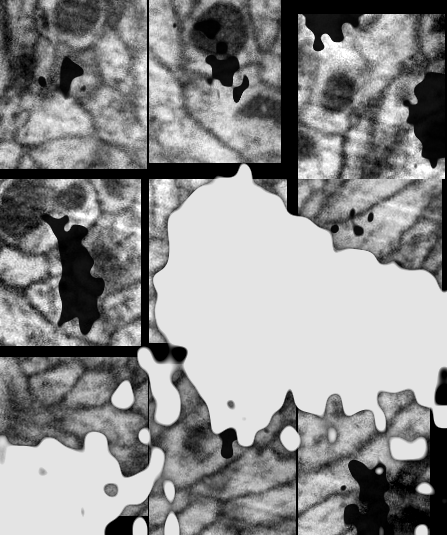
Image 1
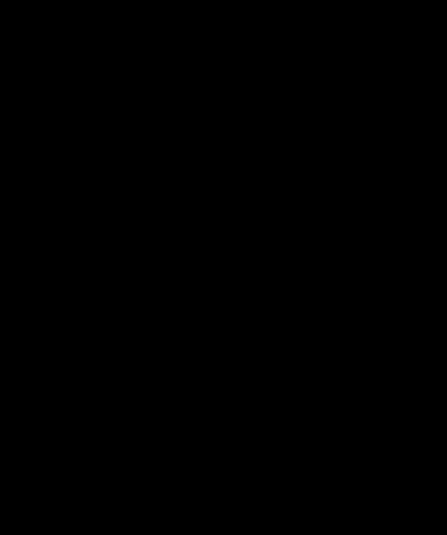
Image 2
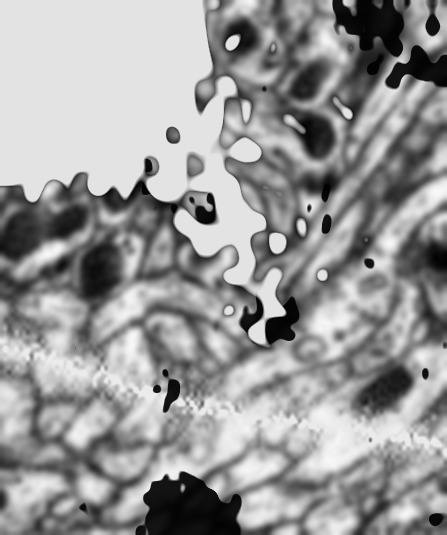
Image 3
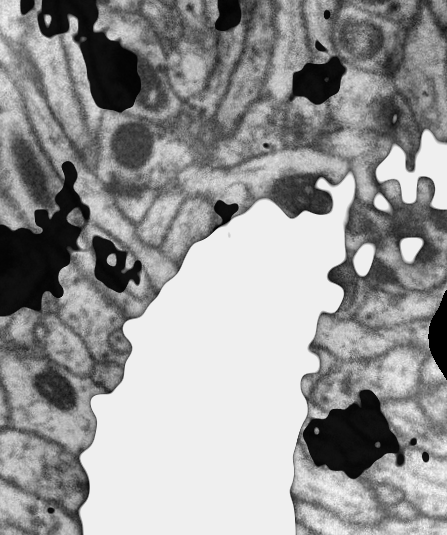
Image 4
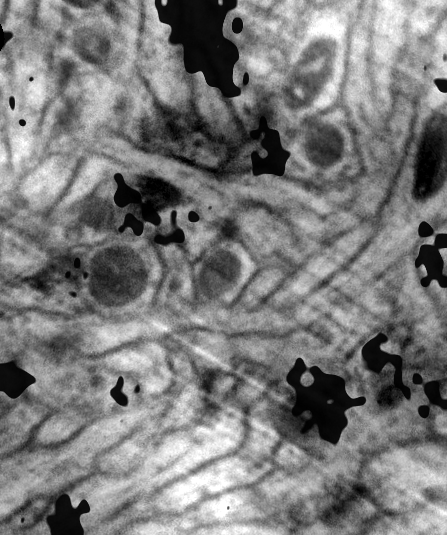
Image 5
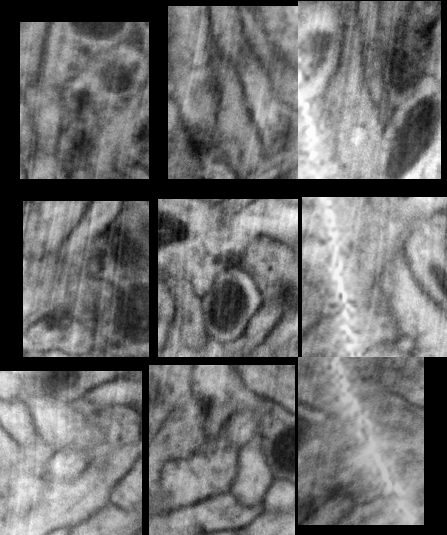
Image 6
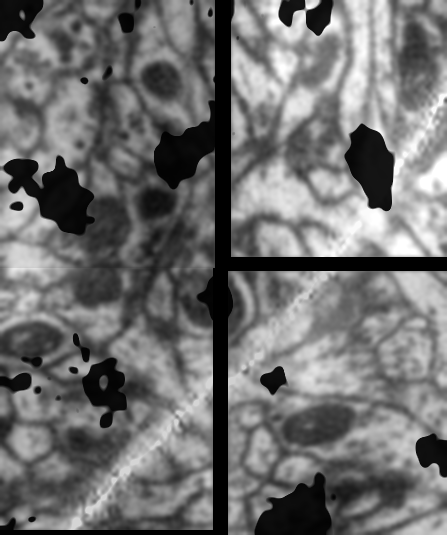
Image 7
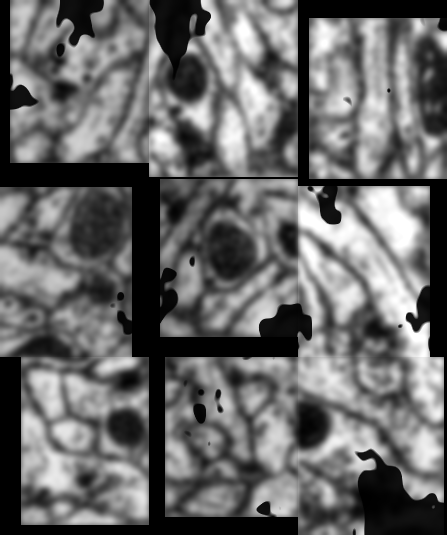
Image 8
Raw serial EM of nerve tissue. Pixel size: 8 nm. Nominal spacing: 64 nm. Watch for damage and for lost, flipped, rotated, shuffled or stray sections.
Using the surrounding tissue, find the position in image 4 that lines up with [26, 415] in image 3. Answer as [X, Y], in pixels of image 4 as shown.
[426, 407]

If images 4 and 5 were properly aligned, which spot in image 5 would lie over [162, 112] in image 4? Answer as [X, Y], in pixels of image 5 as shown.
[287, 108]

